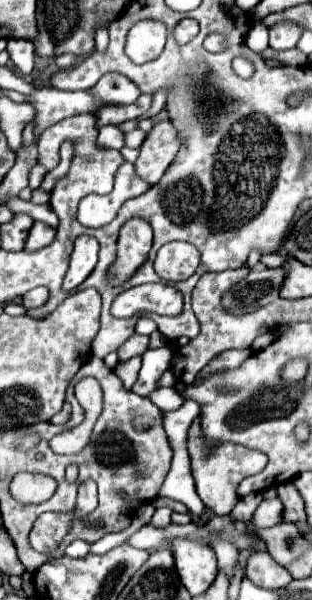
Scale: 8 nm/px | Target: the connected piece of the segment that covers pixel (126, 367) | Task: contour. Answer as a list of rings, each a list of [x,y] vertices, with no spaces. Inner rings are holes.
[[[141,356],[131,358],[126,362],[120,362],[116,368],[115,373],[120,377],[124,388],[131,391],[134,383],[137,380],[138,372],[141,368]]]

